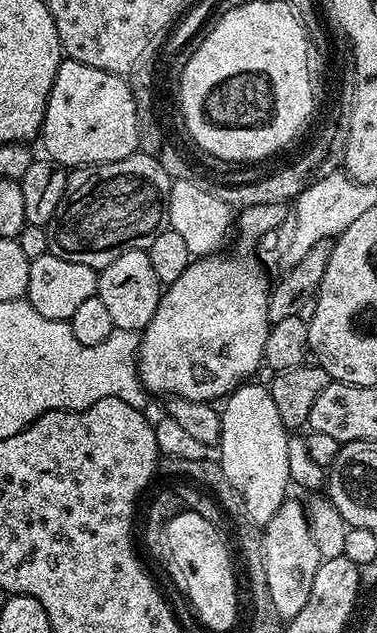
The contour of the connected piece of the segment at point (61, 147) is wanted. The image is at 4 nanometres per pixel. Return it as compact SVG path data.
M62 61L59 72L55 72L55 84L51 84L39 142L45 145L44 153L52 161L66 168L98 166L138 153L137 105L133 99L133 87L120 74L103 72L82 62Z

